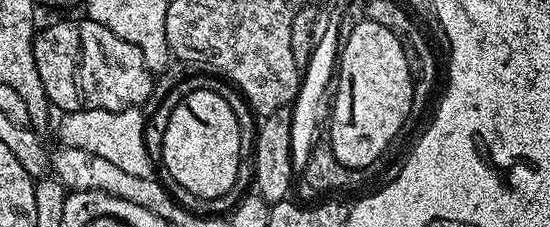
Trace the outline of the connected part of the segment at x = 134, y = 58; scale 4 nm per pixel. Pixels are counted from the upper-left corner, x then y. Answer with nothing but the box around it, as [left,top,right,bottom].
[33,19,153,113]

